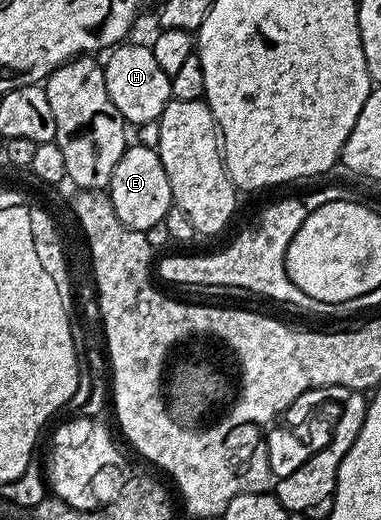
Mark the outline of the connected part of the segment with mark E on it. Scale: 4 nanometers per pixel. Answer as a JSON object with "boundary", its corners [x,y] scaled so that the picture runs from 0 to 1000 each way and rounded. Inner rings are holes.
{"boundary":[[[362,275],[336,277],[318,306],[307,306],[307,321],[297,321],[286,377],[307,421],[318,421],[328,437],[381,442],[399,437],[402,429],[438,423],[438,410],[451,402],[454,388],[444,337],[433,337],[415,287],[394,287]]]}

